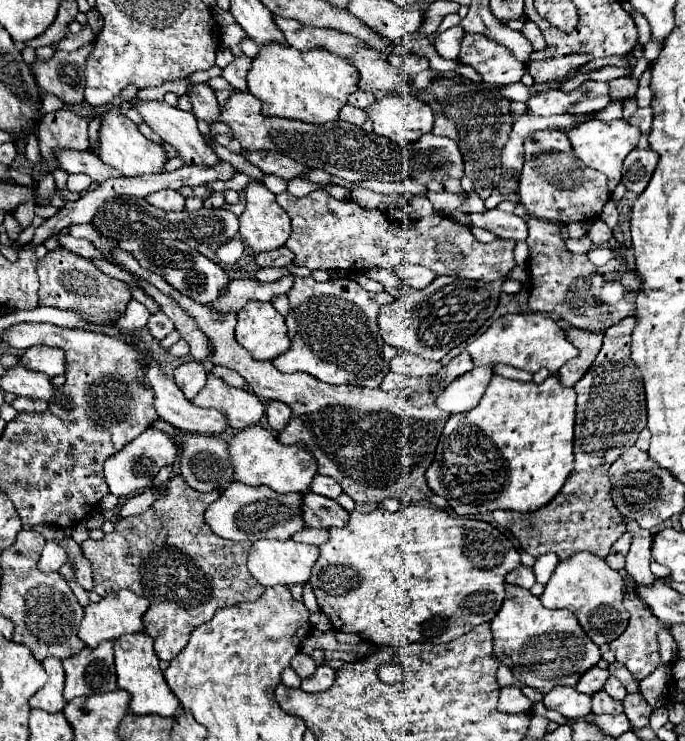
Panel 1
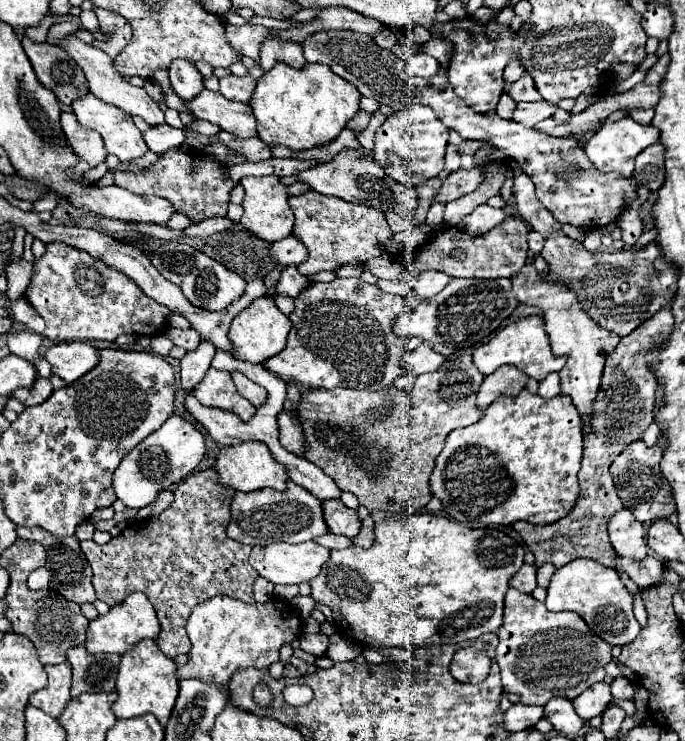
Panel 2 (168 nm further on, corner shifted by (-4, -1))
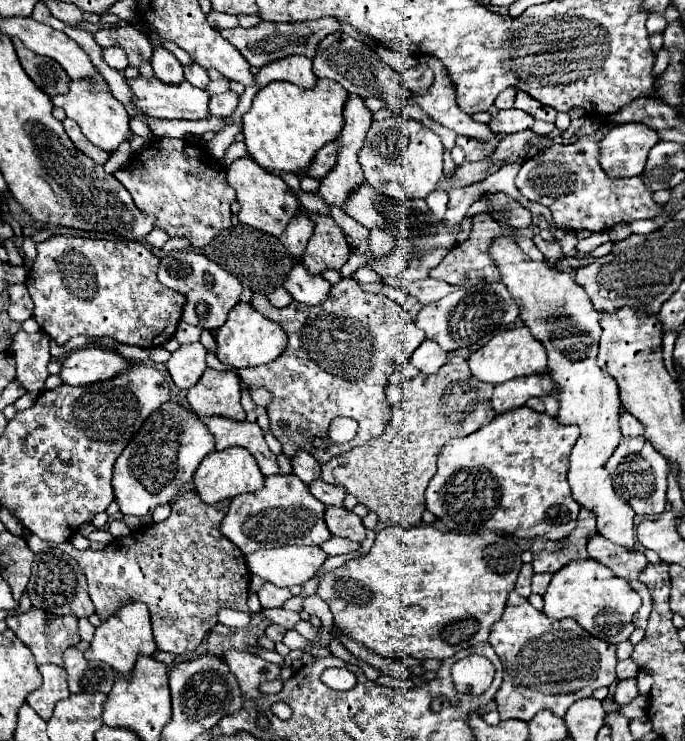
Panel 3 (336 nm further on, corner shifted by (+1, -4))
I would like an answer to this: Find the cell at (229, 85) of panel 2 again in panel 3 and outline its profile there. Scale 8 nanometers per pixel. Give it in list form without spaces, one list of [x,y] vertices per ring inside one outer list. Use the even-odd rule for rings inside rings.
[[[227,90],[223,94],[215,94],[215,96],[211,96],[211,104],[209,104],[211,116],[217,116],[217,118],[231,116],[233,110],[237,108],[237,104],[239,104],[239,94],[233,90]]]

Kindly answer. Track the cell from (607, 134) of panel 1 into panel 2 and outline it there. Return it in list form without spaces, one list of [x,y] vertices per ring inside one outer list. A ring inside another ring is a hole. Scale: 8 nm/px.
[[[624,117],[616,123],[606,123],[586,145],[584,151],[588,159],[596,165],[598,171],[620,171],[624,177],[632,177],[634,173],[634,159],[638,153],[642,153],[646,147],[654,145],[660,139],[660,131],[654,125],[640,125],[630,117]]]

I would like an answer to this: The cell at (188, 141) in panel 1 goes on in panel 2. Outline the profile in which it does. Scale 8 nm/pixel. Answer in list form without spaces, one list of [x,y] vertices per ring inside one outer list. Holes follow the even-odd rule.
[[[66,35],[66,37],[58,39],[56,45],[58,45],[60,49],[64,49],[64,51],[80,65],[80,69],[82,69],[84,75],[86,75],[90,93],[94,93],[98,99],[102,99],[104,103],[112,103],[112,105],[120,107],[120,109],[126,111],[128,115],[138,115],[138,117],[142,117],[142,119],[144,119],[146,123],[150,123],[150,125],[160,125],[160,123],[164,123],[164,113],[162,113],[162,109],[152,101],[152,97],[150,97],[142,87],[134,87],[134,85],[130,85],[128,79],[120,77],[120,73],[116,73],[114,59],[108,57],[104,51],[100,51],[100,49],[96,49],[96,47],[84,43],[84,41],[80,41],[80,39],[74,37],[74,35]]]

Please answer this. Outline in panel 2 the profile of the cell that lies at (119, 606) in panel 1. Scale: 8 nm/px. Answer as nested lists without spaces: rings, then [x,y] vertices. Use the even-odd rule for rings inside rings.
[[[132,593],[122,603],[114,605],[106,615],[100,615],[96,621],[88,623],[86,631],[86,651],[88,653],[128,653],[142,639],[156,639],[160,633],[160,623],[154,613],[152,603],[144,593]]]

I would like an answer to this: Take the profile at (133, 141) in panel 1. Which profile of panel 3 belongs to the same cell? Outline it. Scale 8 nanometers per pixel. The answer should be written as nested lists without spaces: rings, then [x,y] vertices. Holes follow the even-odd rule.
[[[97,76],[95,80],[73,80],[69,92],[63,96],[55,96],[55,106],[63,108],[67,118],[75,120],[81,132],[101,150],[113,154],[123,142],[127,142],[129,134],[129,114],[119,100],[115,100],[107,88],[107,84]]]

